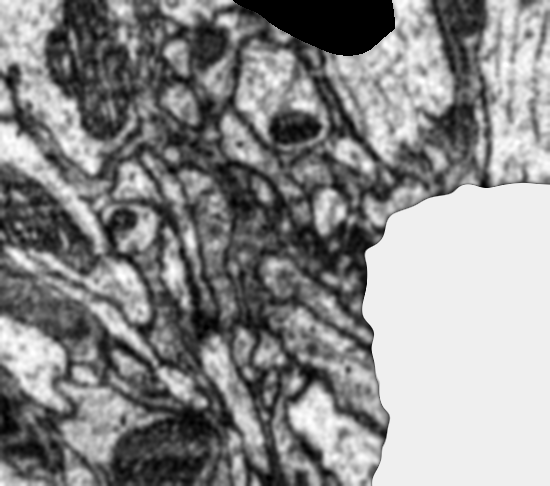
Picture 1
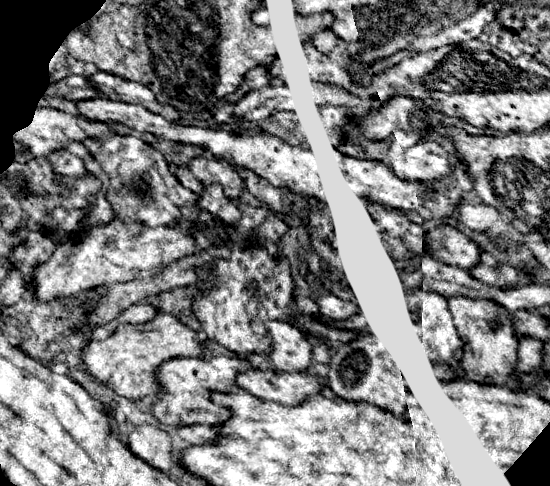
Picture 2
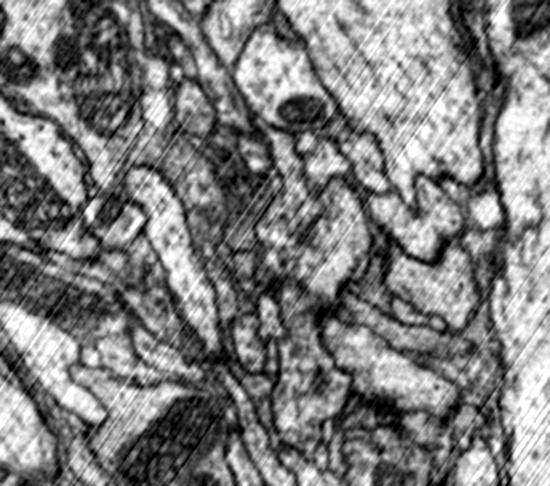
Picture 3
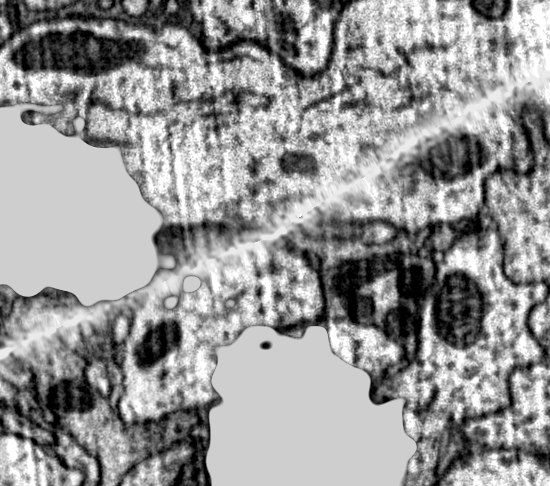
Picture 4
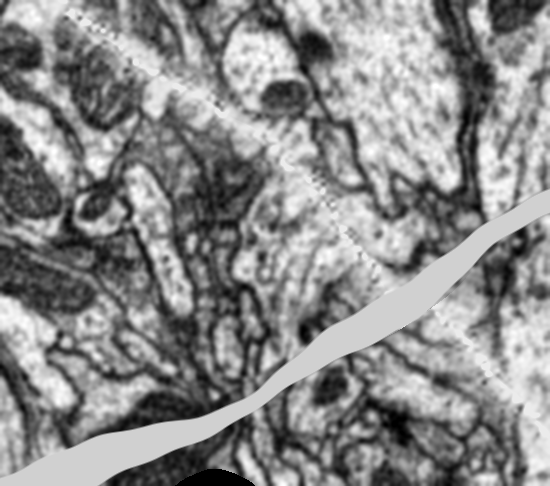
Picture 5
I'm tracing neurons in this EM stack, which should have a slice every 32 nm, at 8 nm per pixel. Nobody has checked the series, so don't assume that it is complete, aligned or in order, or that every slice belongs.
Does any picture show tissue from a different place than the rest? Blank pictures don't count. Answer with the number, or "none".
4

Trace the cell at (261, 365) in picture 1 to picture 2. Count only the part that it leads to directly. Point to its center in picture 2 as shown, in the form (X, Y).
(211, 199)

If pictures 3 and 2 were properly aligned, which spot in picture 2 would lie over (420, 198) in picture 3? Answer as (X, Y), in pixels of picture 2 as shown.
(203, 403)

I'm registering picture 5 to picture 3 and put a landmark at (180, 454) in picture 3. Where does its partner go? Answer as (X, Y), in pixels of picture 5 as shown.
(190, 453)

